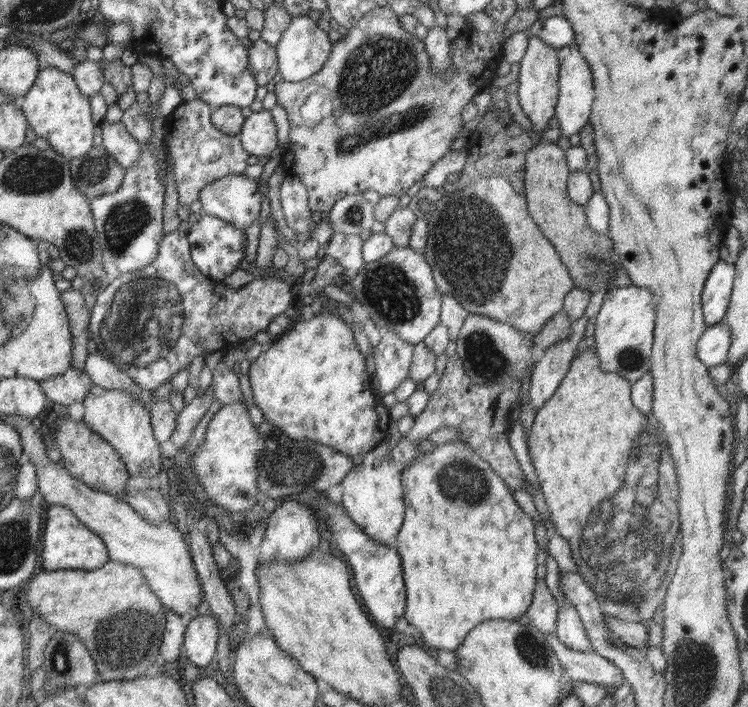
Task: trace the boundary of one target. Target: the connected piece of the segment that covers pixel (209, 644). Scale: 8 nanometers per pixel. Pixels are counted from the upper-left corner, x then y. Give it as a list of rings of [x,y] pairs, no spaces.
[[[198,614],[192,618],[185,628],[183,638],[188,660],[194,666],[208,666],[216,655],[218,636],[217,622],[214,617]]]

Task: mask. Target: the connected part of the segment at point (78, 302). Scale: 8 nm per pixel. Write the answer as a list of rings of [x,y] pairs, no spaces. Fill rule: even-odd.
[[[70,288],[60,293],[62,302],[64,303],[70,332],[73,340],[73,359],[71,366],[75,369],[85,370],[85,360],[88,356],[86,344],[90,339],[89,334],[89,317],[91,307],[85,301],[81,291]]]

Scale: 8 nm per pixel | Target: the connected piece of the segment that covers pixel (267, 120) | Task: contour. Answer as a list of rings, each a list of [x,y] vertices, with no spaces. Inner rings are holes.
[[[262,109],[259,112],[252,111],[245,118],[239,137],[246,152],[260,156],[270,156],[278,145],[276,137],[276,125],[270,111]]]

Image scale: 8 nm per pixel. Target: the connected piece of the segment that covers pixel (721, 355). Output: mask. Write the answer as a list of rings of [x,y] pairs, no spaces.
[[[722,321],[710,325],[702,333],[696,343],[696,354],[708,367],[725,364],[730,345],[731,334],[727,325]]]

